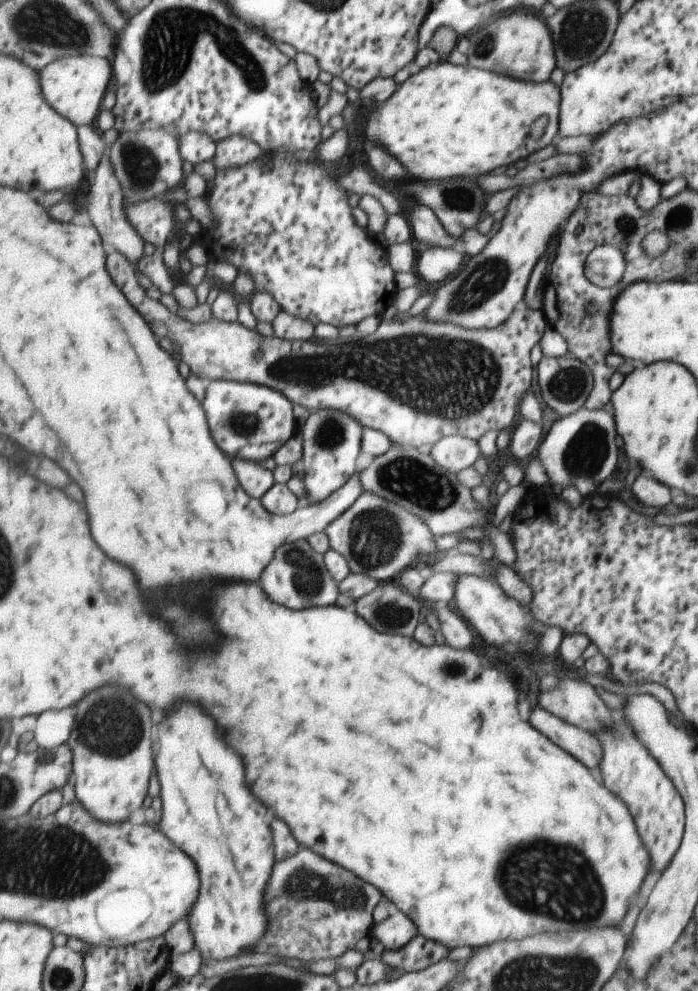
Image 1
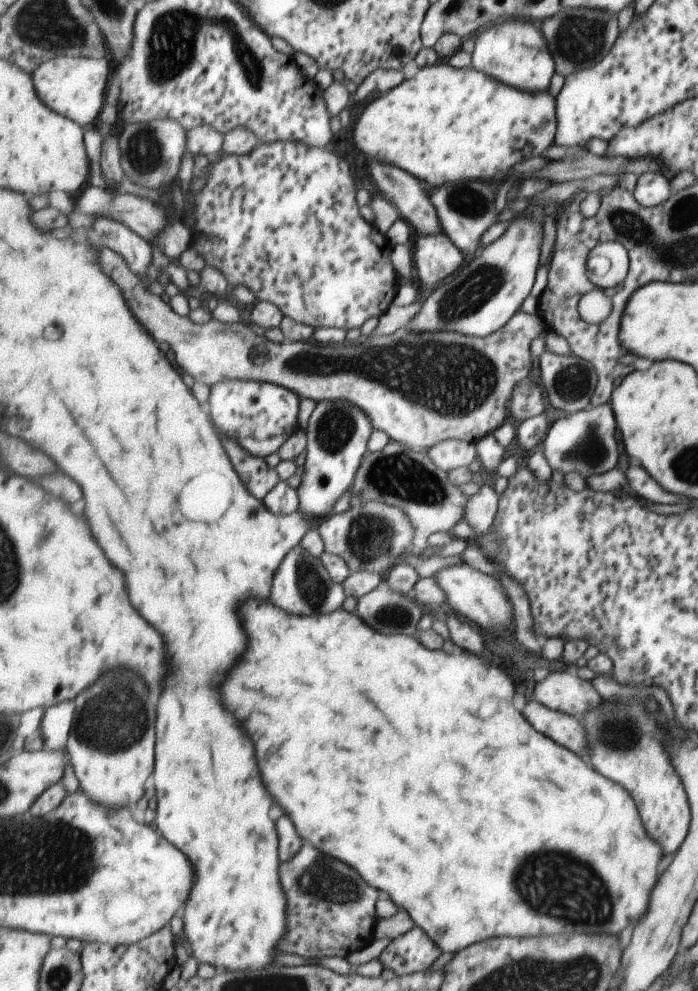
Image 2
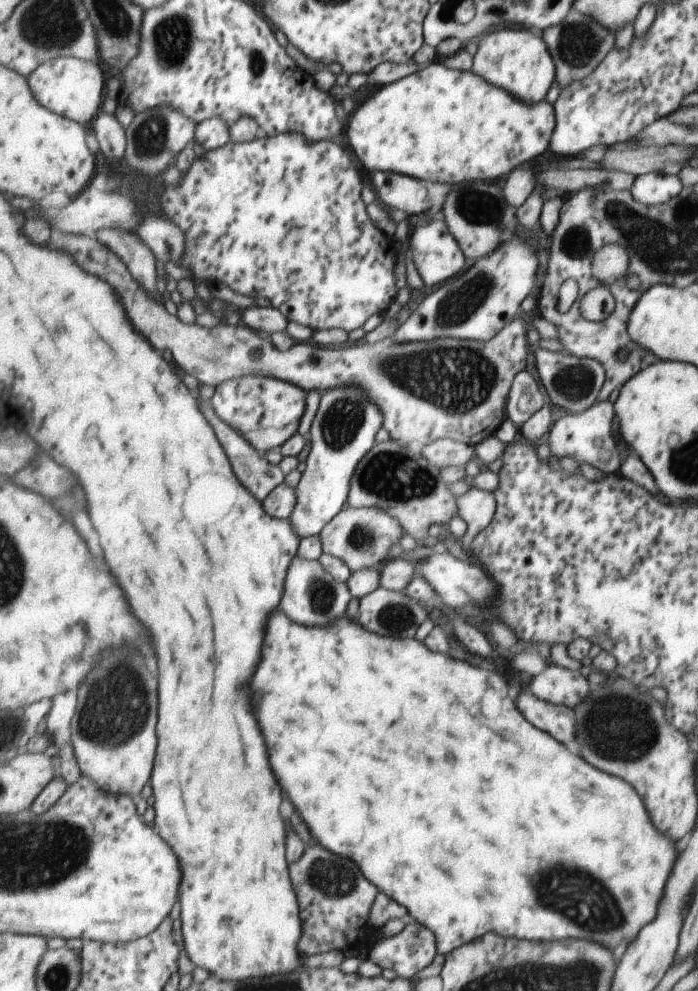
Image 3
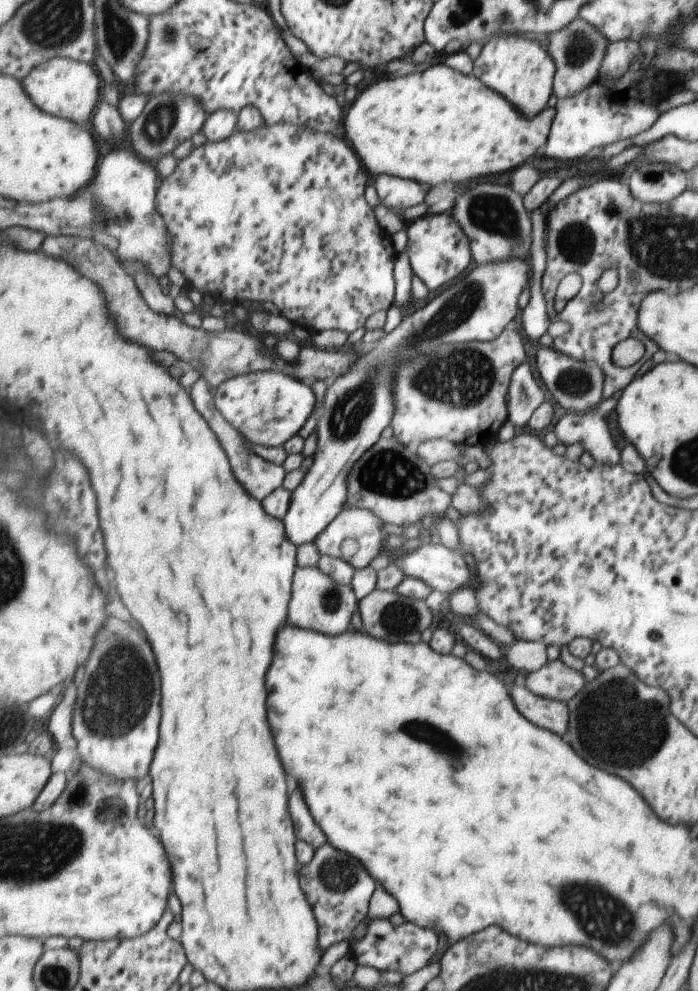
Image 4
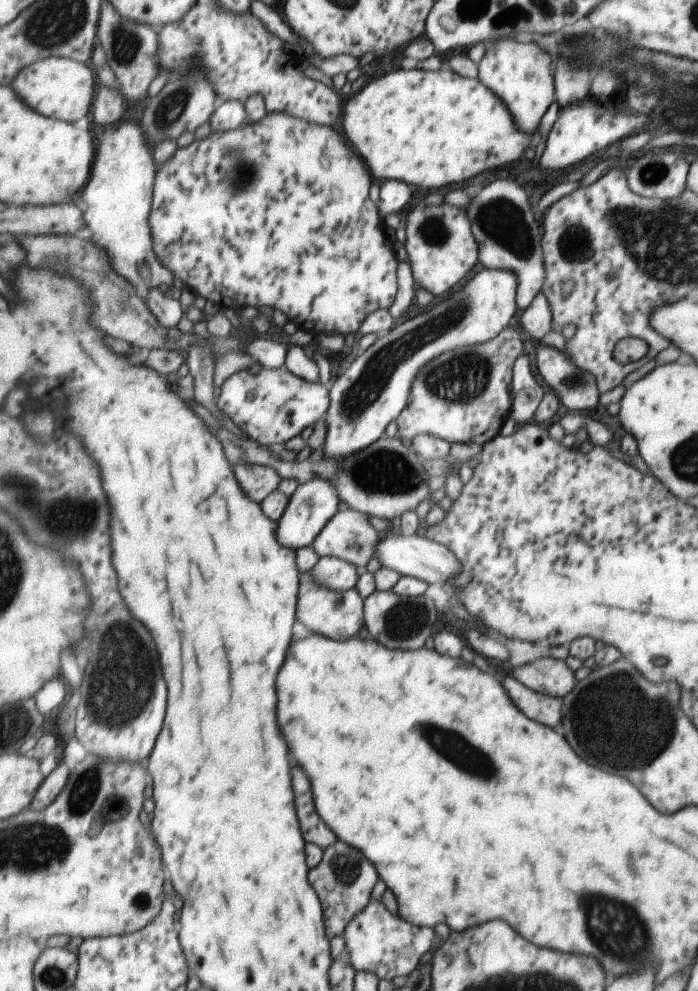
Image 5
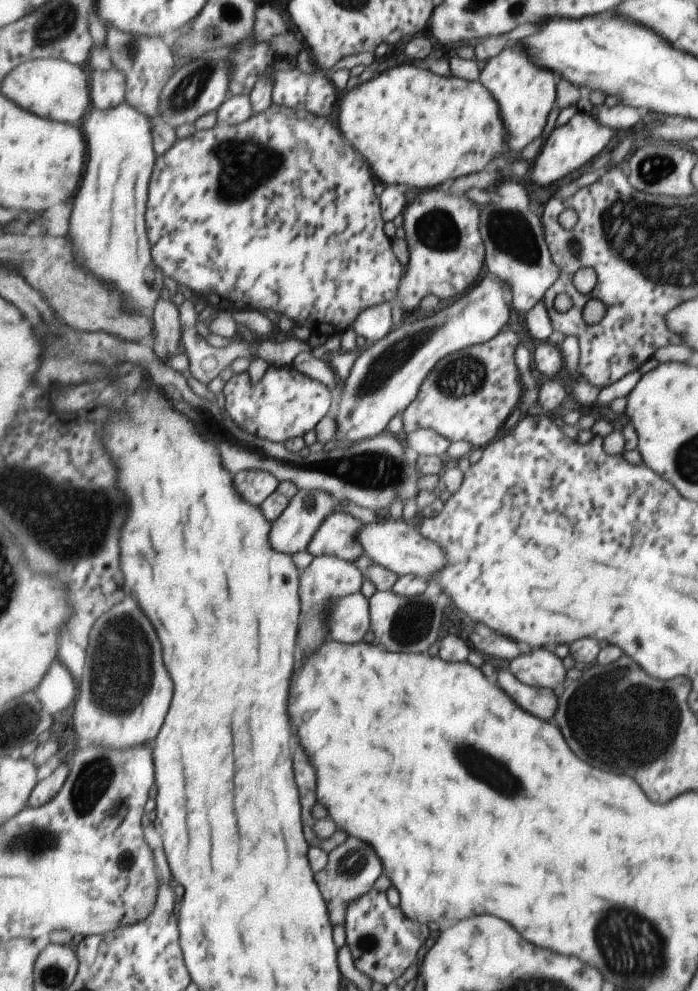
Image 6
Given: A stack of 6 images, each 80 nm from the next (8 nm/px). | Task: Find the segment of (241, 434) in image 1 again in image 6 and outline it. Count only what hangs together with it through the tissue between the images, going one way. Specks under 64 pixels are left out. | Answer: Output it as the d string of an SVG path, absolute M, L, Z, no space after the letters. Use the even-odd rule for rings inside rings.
M289 365L284 367L269 366L262 379L256 383L251 382L247 371L233 374L225 385L223 394L225 410L244 431L274 443L286 443L293 438L305 436L309 430L315 430L315 426L329 414L329 410L333 406L332 391L323 382L308 378L305 374L293 370Z

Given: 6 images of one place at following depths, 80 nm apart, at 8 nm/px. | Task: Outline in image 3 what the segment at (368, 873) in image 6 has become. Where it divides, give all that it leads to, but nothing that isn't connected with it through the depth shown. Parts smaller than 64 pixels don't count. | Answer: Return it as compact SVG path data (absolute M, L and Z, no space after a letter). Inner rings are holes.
M309 846L307 852L303 854L303 858L299 862L291 864L291 876L293 876L293 886L297 888L297 896L301 896L299 904L301 904L301 918L305 924L305 936L301 936L301 942L299 942L301 952L305 952L307 956L321 954L321 952L325 954L331 950L340 950L347 954L355 952L356 949L367 943L368 939L360 935L369 926L372 908L381 890L365 878L364 872L359 870L359 866L355 862L351 862L343 856L337 856L329 850L325 850L323 846L317 846L317 848Z

